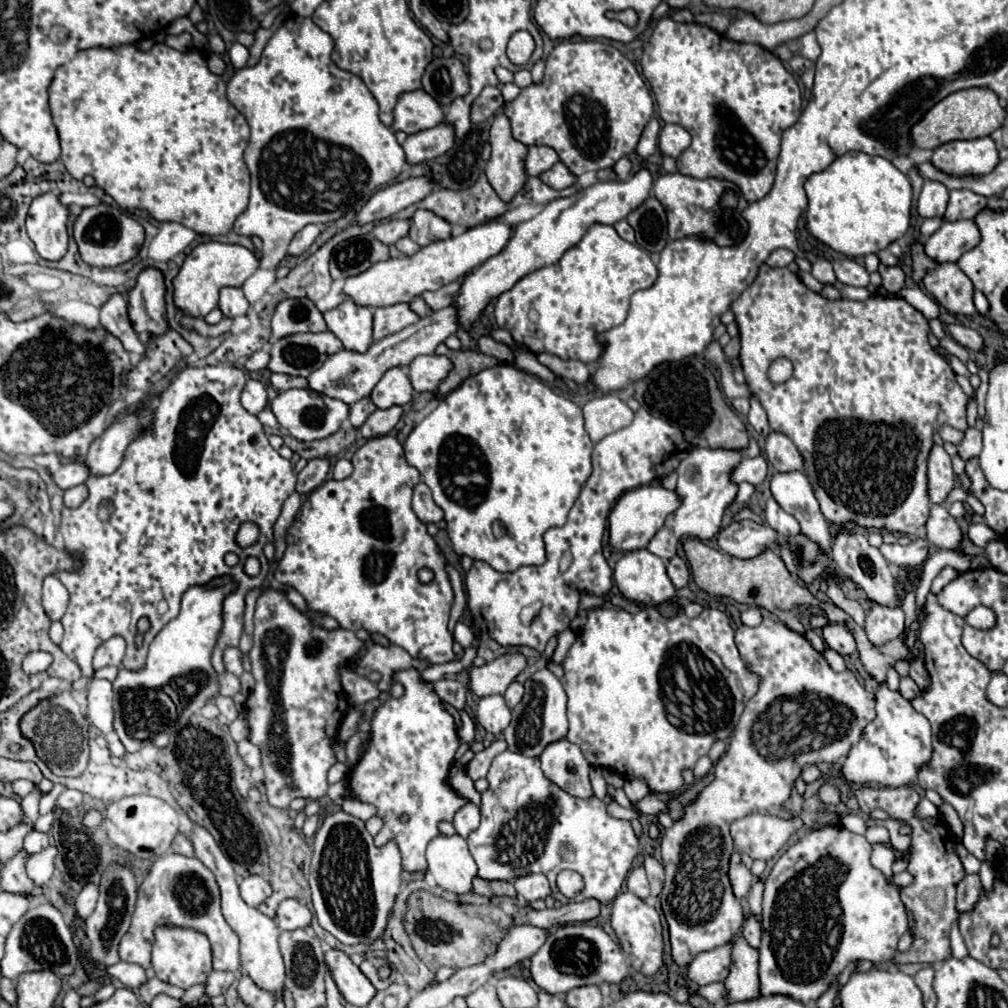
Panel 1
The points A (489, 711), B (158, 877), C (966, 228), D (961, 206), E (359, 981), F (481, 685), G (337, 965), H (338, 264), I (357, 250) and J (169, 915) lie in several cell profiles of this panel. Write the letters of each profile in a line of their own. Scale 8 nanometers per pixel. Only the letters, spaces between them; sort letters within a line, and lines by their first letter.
A
B J
C
D
E G
F
H I

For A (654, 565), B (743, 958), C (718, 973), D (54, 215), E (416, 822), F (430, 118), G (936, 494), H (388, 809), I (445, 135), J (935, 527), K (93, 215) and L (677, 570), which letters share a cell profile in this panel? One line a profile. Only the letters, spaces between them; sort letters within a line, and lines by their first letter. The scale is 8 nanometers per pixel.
A
B
C
D
E H
F
G
I
J
K
L

